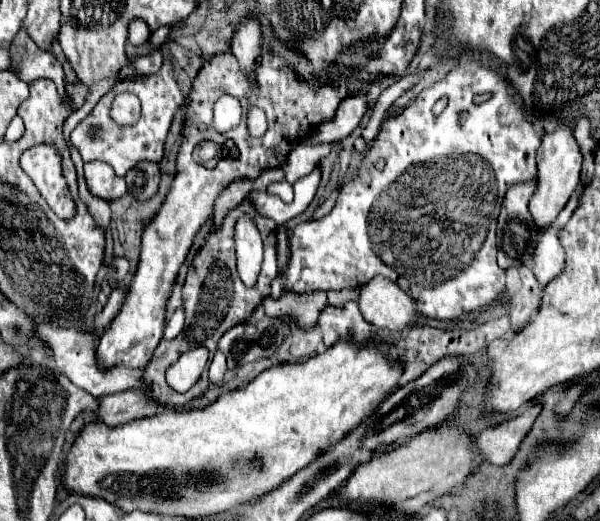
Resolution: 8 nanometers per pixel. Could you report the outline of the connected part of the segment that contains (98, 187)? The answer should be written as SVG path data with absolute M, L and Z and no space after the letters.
M102 161L84 163L84 178L92 195L104 201L116 201L126 193L126 183L114 173L114 169Z

